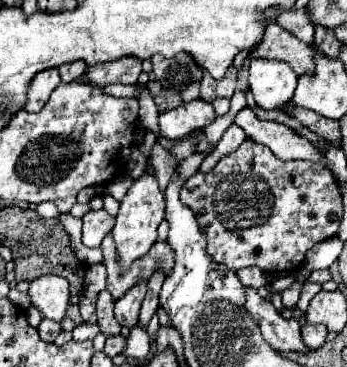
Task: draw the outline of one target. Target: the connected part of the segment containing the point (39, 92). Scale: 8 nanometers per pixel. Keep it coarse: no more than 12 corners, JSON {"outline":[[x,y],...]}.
{"outline":[[56,68],[38,72],[30,84],[26,112],[40,112],[60,84]]}

